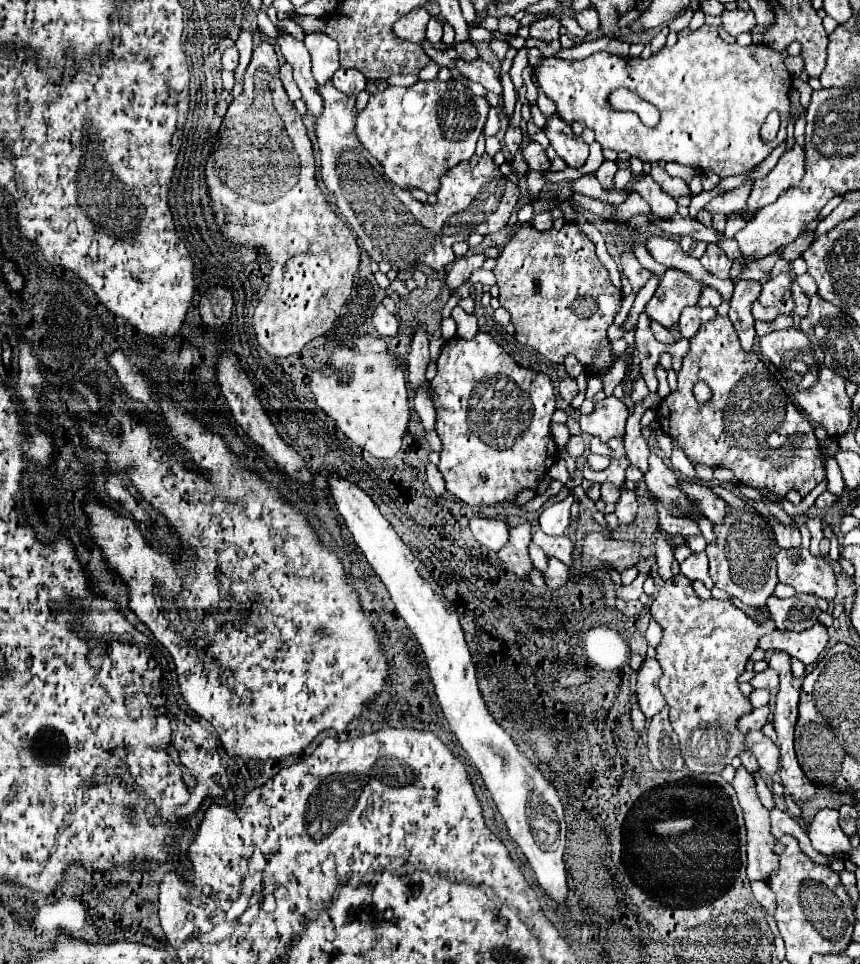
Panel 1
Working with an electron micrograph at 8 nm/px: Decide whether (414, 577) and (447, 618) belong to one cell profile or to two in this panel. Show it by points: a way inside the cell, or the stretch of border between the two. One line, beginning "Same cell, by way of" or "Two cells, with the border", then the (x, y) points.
Same cell, by way of (438, 617)

